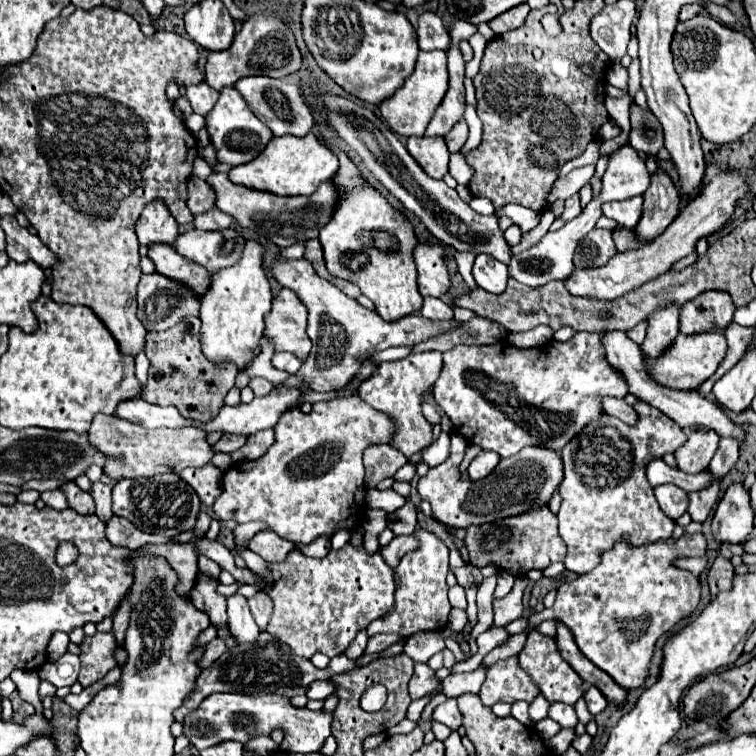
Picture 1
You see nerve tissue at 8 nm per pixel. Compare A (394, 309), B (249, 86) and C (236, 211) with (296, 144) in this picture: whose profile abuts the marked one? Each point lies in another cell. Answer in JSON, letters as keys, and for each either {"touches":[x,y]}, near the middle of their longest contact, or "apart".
{"A":{"touches":[332,152]},"B":{"touches":[292,135]},"C":{"touches":[273,192]}}

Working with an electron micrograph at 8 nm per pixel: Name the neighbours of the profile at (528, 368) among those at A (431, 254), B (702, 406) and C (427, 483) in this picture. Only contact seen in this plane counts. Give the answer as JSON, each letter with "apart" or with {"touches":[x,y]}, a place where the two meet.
{"A":"apart","B":{"touches":[612,365]},"C":{"touches":[531,445]}}

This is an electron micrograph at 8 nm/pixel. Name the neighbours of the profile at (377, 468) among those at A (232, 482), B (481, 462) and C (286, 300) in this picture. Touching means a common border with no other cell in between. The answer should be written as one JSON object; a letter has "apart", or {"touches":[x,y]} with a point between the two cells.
{"A":{"touches":[362,461]},"B":"apart","C":"apart"}

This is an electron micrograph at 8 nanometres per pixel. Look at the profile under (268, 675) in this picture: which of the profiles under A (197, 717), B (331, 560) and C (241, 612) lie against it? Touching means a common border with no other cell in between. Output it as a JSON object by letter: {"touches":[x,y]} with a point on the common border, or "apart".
{"A":{"touches":[233,692]},"B":{"touches":[287,646]},"C":{"touches":[250,641]}}

